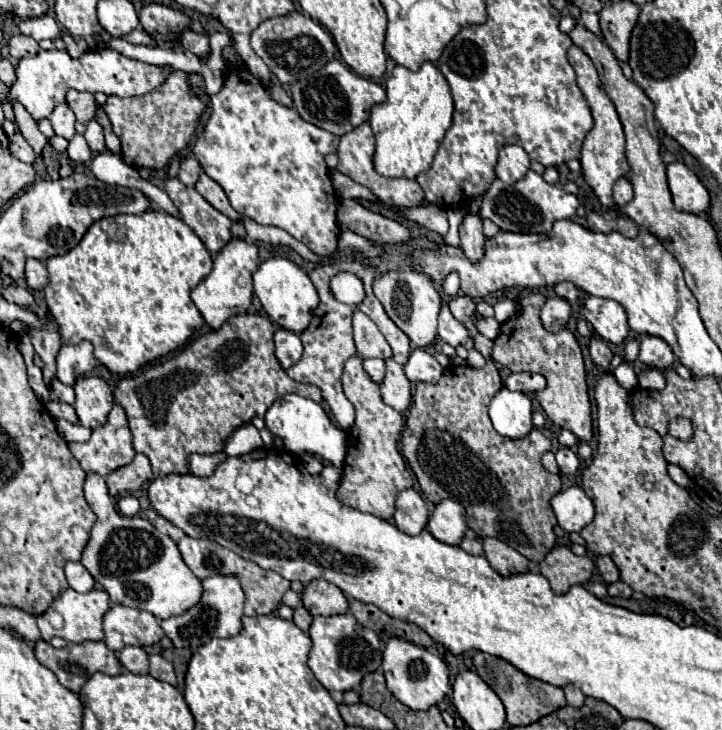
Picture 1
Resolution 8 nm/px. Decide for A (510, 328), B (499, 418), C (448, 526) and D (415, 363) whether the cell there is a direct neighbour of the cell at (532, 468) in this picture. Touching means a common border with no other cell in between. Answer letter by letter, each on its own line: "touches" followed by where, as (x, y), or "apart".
A: touches (491, 357)
B: touches (495, 428)
C: touches (459, 504)
D: touches (431, 383)

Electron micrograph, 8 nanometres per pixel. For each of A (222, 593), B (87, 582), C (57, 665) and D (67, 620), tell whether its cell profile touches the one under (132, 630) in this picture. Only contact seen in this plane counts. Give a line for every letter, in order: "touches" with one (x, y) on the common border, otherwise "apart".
A: touches (161, 627)
B: apart
C: touches (109, 647)
D: touches (101, 622)

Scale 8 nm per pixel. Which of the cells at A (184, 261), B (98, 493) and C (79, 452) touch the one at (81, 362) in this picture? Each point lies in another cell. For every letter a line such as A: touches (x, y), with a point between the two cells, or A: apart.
A: touches (89, 342)
B: apart
C: apart

